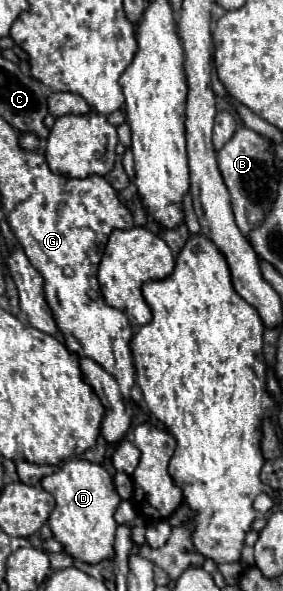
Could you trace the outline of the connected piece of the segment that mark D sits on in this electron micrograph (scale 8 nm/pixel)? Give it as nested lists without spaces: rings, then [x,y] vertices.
[[[66,460],[54,474],[42,480],[42,488],[56,498],[56,508],[48,518],[56,540],[64,544],[66,552],[80,562],[96,564],[114,556],[114,512],[120,504],[120,496],[114,488],[112,476],[100,464],[88,460]]]

